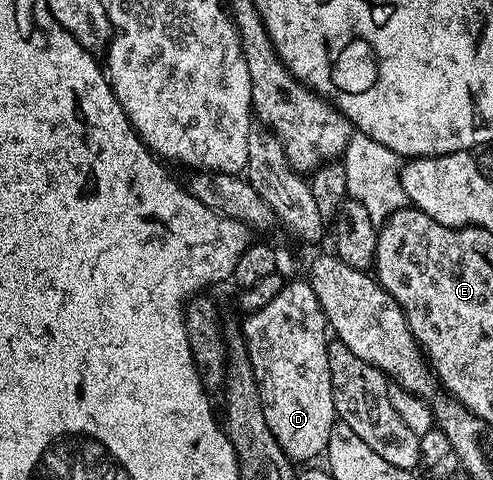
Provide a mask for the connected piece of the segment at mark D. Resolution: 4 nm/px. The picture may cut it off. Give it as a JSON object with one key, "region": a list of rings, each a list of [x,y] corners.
{"region":[[[289,279],[266,306],[243,321],[248,357],[264,403],[264,417],[282,450],[294,462],[323,457],[338,417],[330,382],[330,329],[307,279]]]}

